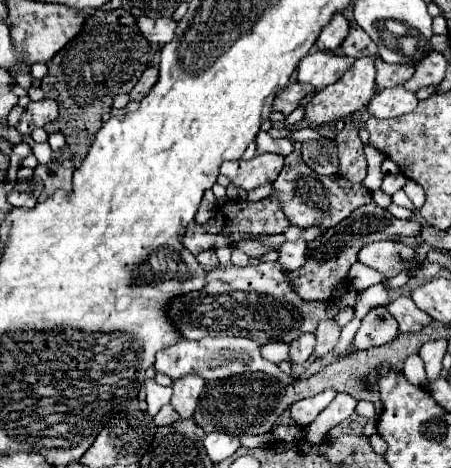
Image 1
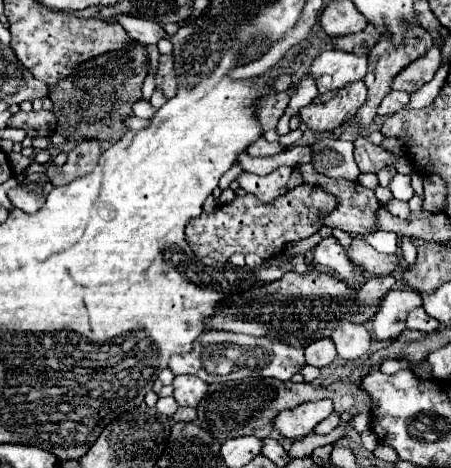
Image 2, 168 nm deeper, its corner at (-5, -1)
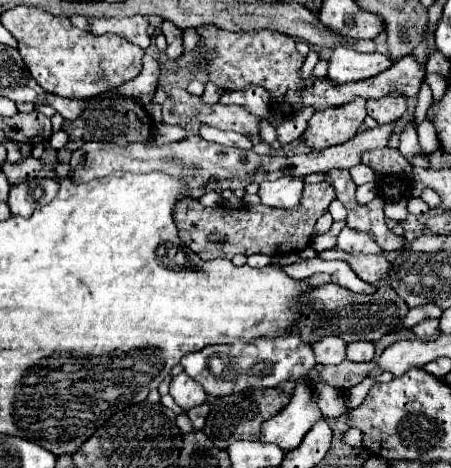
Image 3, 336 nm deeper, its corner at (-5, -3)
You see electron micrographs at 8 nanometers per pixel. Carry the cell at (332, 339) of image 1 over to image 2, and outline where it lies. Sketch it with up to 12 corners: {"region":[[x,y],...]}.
{"region":[[341,324],[331,340],[345,360],[365,356],[371,334],[361,324]]}

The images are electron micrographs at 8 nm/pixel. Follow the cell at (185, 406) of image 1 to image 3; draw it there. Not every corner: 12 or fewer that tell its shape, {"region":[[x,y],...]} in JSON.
{"region":[[185,372],[173,376],[169,394],[181,408],[207,400],[203,386]]}

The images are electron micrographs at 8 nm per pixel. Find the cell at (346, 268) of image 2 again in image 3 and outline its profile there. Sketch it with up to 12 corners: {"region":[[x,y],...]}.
{"region":[[343,228],[337,246],[349,254],[381,254],[373,234]]}

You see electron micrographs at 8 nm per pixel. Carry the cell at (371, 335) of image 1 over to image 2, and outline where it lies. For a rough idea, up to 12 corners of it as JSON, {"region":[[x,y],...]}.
{"region":[[391,290],[373,318],[373,336],[391,342],[407,312],[421,306],[415,290]]}

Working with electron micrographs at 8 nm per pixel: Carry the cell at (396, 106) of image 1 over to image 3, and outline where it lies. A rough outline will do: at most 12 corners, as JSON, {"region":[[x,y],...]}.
{"region":[[405,96],[367,100],[367,114],[379,124],[403,118]]}

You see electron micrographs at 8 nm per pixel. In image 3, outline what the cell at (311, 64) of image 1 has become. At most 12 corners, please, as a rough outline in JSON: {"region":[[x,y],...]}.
{"region":[[335,48],[329,78],[335,84],[359,82],[385,72],[385,54]]}

